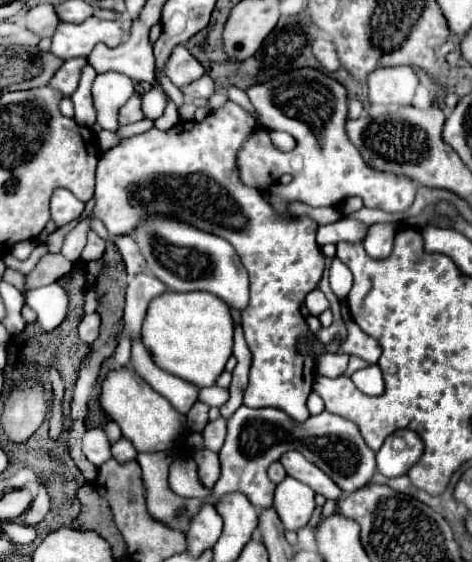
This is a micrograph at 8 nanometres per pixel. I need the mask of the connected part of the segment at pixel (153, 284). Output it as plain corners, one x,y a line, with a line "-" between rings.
137,273
129,279
127,293
125,293
125,315
123,315
125,331
129,337
141,335
141,323
149,301
165,291
167,287
149,273

